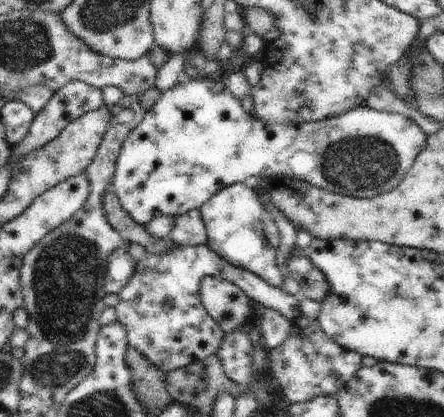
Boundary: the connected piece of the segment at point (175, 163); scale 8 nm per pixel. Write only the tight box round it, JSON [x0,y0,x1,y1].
[113,76,427,225]

